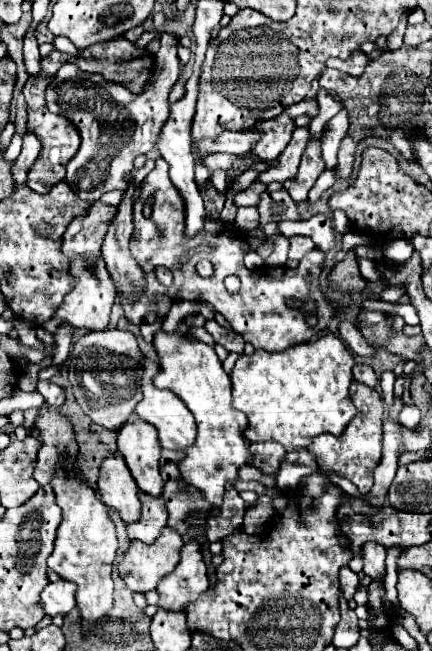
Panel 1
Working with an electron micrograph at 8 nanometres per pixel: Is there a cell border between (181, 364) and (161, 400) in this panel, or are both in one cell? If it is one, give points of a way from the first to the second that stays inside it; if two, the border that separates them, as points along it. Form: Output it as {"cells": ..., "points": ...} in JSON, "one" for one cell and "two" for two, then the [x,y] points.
{"cells":"two","points":[[159,364],[159,373],[153,377],[153,385],[157,389],[166,389],[173,392],[174,396],[177,396],[178,400],[182,401],[182,404]]}

